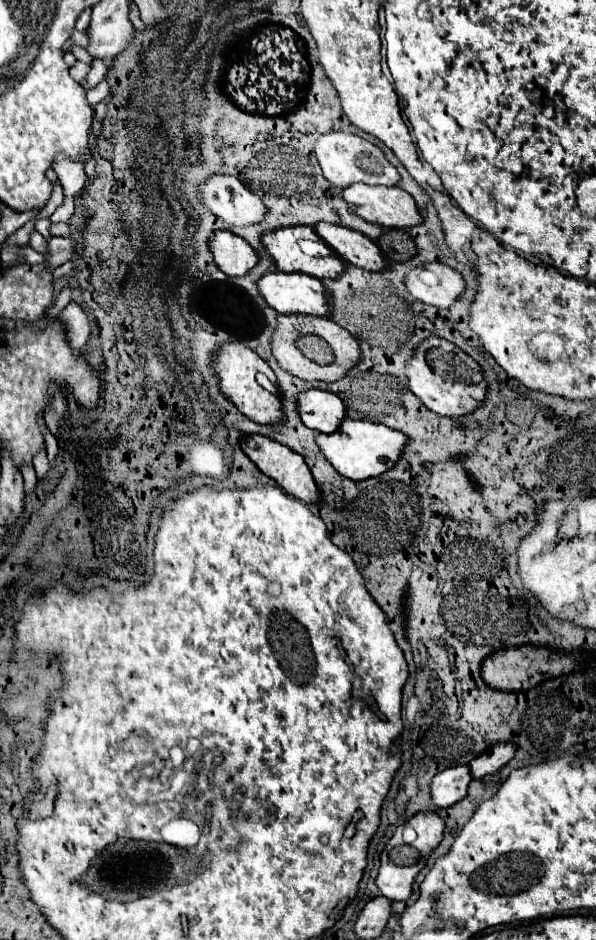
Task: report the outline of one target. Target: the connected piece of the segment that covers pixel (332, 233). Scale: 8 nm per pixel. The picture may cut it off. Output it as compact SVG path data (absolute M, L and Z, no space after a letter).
M316 224L314 228L318 236L330 244L348 264L354 264L358 268L370 270L370 272L380 272L386 270L388 262L384 260L380 248L376 242L366 238L364 234L344 228L344 226L334 226L334 224Z

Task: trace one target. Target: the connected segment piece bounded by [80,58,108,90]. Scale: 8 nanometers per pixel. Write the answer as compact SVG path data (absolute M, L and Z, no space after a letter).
M94 58L92 68L90 68L88 76L82 80L82 84L80 84L80 86L84 86L86 90L94 88L94 86L96 86L104 76L106 76L106 72L108 72L108 64L106 64L102 58Z

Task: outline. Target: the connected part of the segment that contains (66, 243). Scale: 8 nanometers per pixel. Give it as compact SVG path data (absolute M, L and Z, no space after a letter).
M52 238L48 246L50 246L50 254L46 254L48 268L58 268L76 254L76 240L72 238Z

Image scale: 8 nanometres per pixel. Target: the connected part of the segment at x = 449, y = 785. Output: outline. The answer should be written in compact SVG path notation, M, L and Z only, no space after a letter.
M452 766L448 770L442 770L440 774L436 774L436 778L432 780L432 786L430 786L434 804L440 808L448 808L448 806L456 804L458 800L462 800L466 796L470 780L472 780L472 776L470 776L468 766Z

